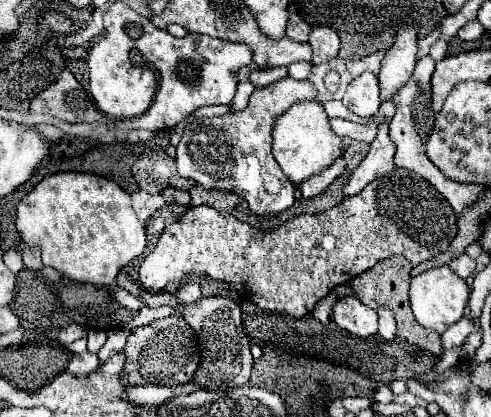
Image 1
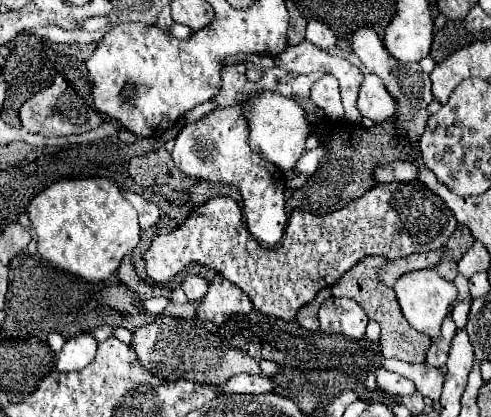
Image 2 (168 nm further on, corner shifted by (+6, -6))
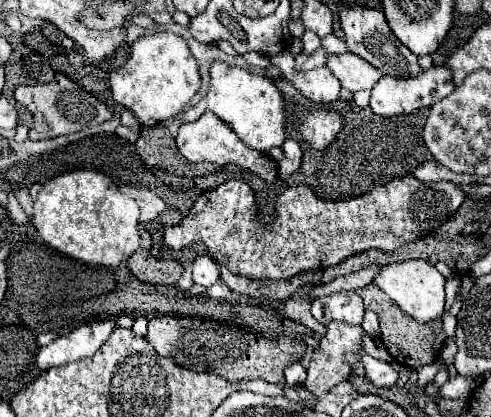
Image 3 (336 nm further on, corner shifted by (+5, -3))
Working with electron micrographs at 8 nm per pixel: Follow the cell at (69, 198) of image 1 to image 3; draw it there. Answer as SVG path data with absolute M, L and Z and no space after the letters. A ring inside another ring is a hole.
M74 170L52 178L34 200L32 222L40 238L54 250L94 266L118 266L128 260L140 244L138 204L122 194L104 174Z

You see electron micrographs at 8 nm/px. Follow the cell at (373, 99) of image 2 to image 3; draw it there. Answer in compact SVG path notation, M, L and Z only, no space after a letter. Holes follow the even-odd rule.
M432 66L430 70L422 72L420 76L416 78L406 78L406 80L400 80L400 78L392 78L392 76L382 76L376 86L372 88L372 98L370 98L370 108L378 114L378 116L398 116L398 114L410 114L422 106L432 106L436 104L438 100L446 98L452 90L454 90L454 84L452 82L452 76L450 76L450 70L444 68L444 66Z

